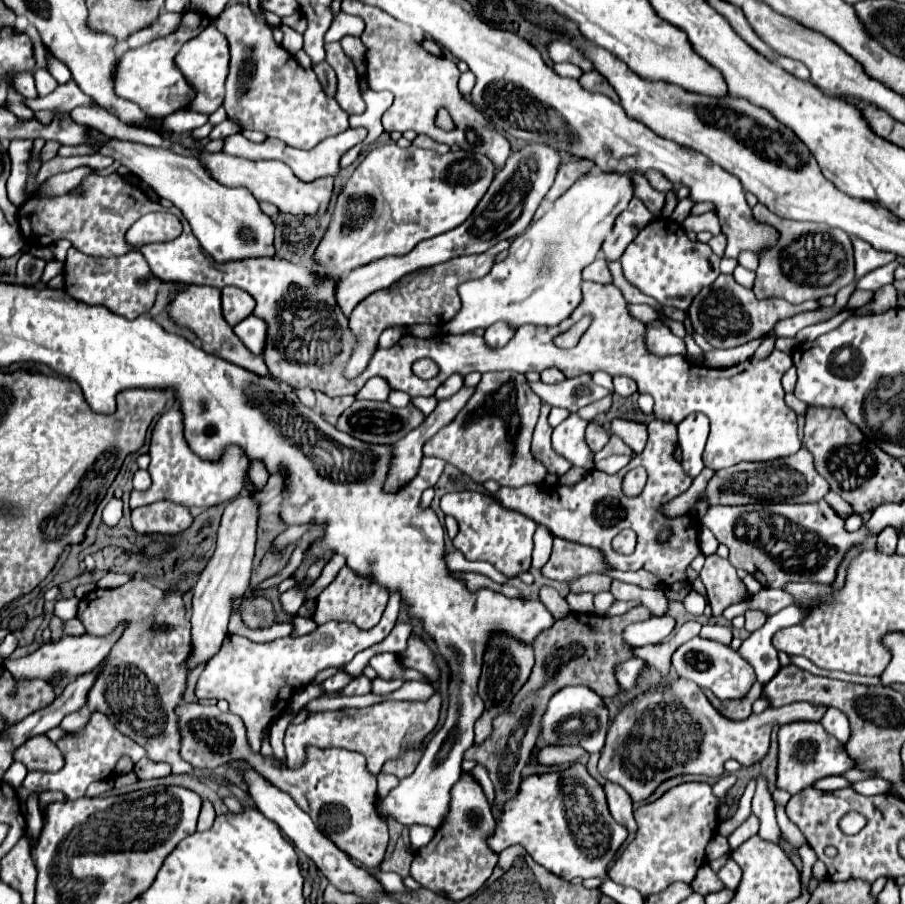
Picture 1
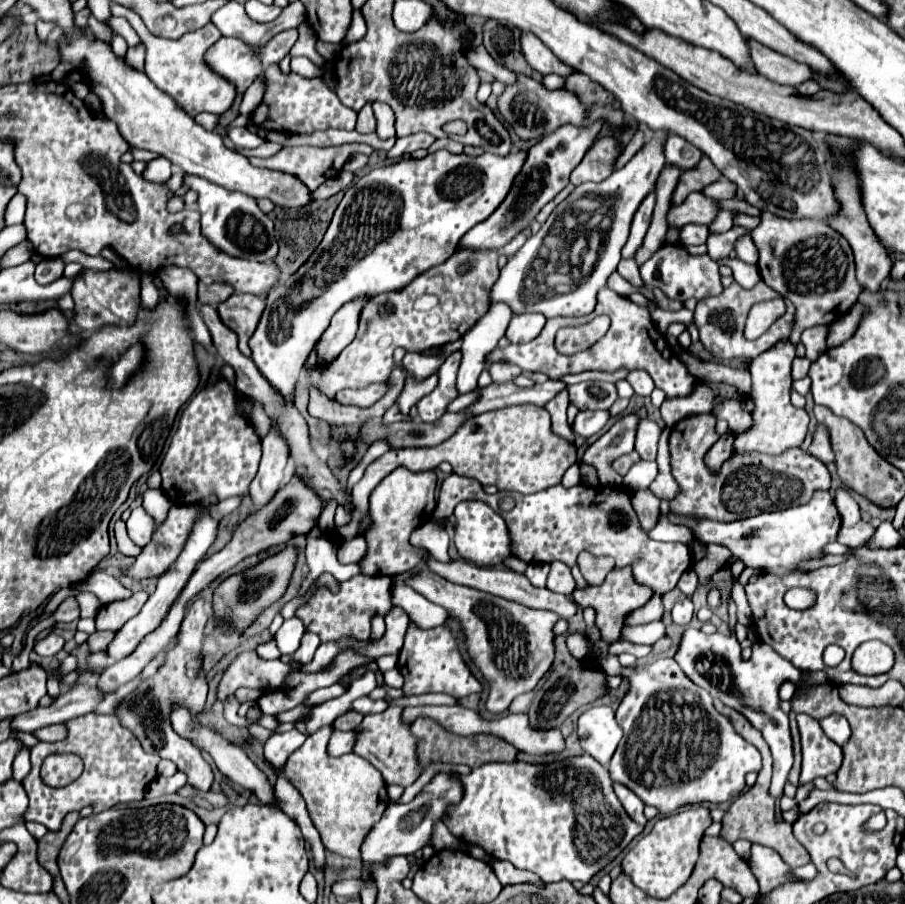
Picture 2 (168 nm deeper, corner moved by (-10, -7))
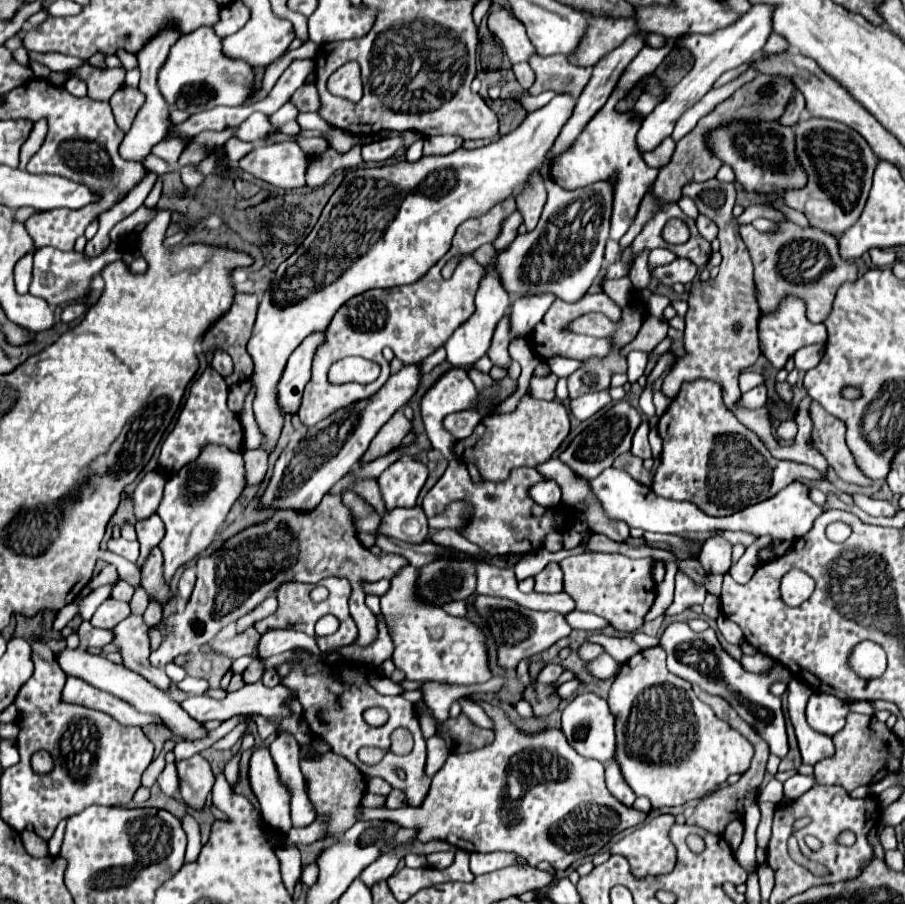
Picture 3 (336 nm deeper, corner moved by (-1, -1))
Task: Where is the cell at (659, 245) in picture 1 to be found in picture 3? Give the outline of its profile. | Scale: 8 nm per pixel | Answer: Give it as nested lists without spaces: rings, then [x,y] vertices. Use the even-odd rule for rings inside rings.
[[[674,259],[668,265],[658,265],[658,267],[650,269],[650,275],[654,279],[658,279],[660,285],[666,285],[666,287],[672,287],[676,283],[686,285],[696,279],[698,267],[690,259]]]

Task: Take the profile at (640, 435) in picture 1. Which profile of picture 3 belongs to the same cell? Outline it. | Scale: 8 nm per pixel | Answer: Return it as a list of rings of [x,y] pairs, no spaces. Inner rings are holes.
[[[644,421],[640,423],[640,427],[636,429],[634,433],[634,439],[632,439],[632,453],[640,459],[650,459],[652,453],[650,453],[650,445],[648,445],[648,431],[650,431],[650,425]]]

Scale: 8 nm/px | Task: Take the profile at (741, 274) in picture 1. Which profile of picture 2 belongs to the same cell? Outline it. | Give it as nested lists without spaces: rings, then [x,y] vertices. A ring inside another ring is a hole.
[[[727,257],[725,261],[717,261],[719,265],[727,265],[733,271],[733,279],[741,285],[741,287],[753,287],[757,281],[761,281],[759,277],[759,269],[755,265],[747,265],[741,259],[731,259]]]

